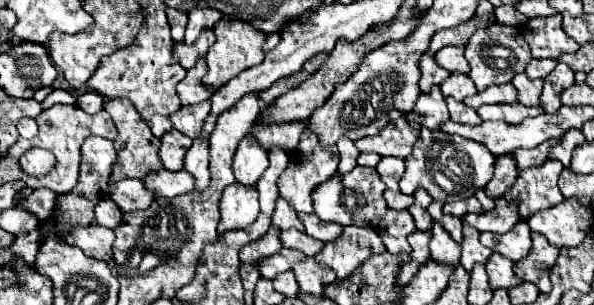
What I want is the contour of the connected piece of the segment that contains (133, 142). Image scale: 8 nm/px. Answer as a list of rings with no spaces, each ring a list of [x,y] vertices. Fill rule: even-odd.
[[[113,98],[105,104],[105,110],[111,114],[115,126],[119,128],[119,136],[115,140],[115,150],[117,150],[117,162],[113,164],[113,174],[109,178],[109,184],[115,184],[125,178],[145,178],[149,172],[161,170],[163,164],[159,160],[159,144],[161,140],[153,136],[151,128],[143,120],[143,116],[137,112],[137,108],[127,100],[127,98]]]

